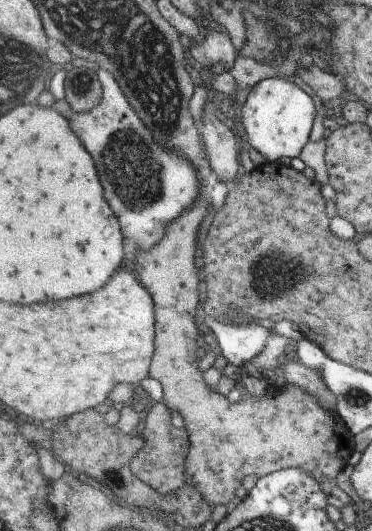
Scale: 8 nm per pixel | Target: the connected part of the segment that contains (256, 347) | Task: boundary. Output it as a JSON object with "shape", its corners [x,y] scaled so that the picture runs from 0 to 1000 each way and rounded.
{"shape":[[[559,593],[551,608],[581,631],[605,678],[632,689],[648,689],[694,670],[726,637],[723,618],[710,618],[694,606],[610,616]]]}

